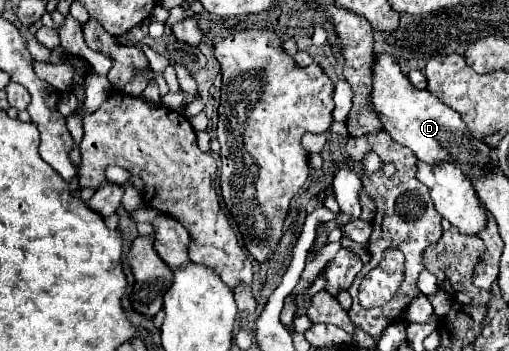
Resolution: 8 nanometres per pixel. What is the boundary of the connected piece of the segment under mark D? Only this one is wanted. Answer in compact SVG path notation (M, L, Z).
M374 53L372 105L374 111L378 111L382 129L388 131L396 143L412 149L420 161L426 161L430 165L452 161L464 171L464 175L480 175L488 165L492 165L490 147L484 141L476 141L468 133L464 121L454 109L438 101L430 91L416 89L408 77L402 75L400 65L390 53Z

